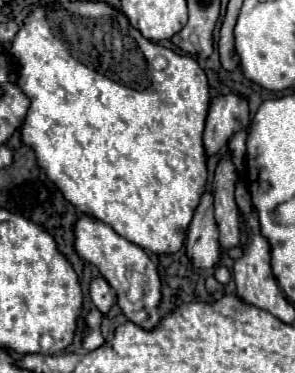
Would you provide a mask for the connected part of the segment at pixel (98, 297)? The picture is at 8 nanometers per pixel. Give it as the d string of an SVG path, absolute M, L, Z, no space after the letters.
M101 276L95 278L95 280L91 282L89 294L91 294L93 304L95 304L103 314L107 314L107 312L111 310L113 302L115 302L115 292L113 292L113 288L107 284L105 278L101 278Z

